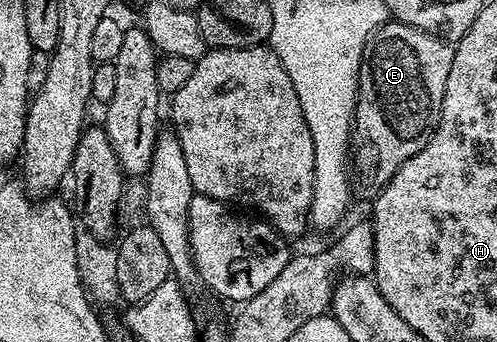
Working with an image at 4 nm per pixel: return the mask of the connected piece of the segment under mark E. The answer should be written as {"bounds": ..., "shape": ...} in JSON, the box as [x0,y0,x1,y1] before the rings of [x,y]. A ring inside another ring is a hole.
{"bounds":[353,21,455,189],"shape":[[[388,21],[379,28],[371,37],[371,42],[367,44],[367,50],[363,52],[363,64],[359,70],[359,100],[355,103],[355,125],[353,128],[353,171],[359,179],[367,187],[375,187],[381,189],[393,177],[393,173],[397,173],[397,169],[401,169],[401,165],[405,161],[409,161],[409,157],[413,157],[417,153],[421,153],[421,149],[425,149],[425,145],[433,137],[433,133],[439,124],[441,117],[441,105],[445,101],[445,85],[449,81],[449,69],[453,69],[453,57],[455,56],[454,46],[446,39],[440,39],[437,35],[430,35],[428,31],[422,31],[416,27],[410,27],[408,23],[398,21]]]}

